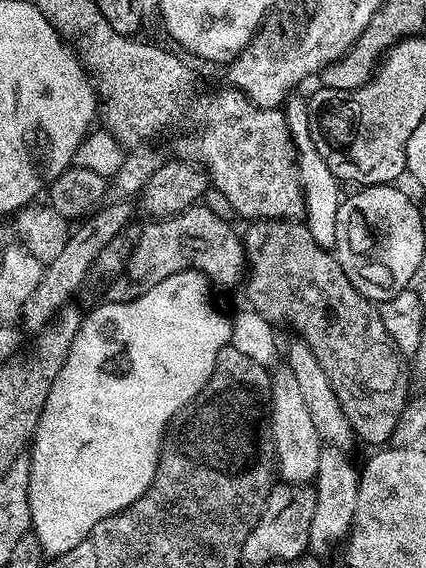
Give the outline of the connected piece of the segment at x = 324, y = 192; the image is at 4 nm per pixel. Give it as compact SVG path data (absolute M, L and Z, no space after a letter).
M292 95L287 98L288 106L283 106L282 112L284 120L288 122L288 132L292 135L295 152L298 154L300 184L304 194L304 213L306 218L308 217L306 226L310 235L322 248L332 251L336 248L335 220L342 200L341 186L330 171L330 167L326 167L326 163L312 146L312 136L308 130L308 106L303 96L301 98L296 96Z

